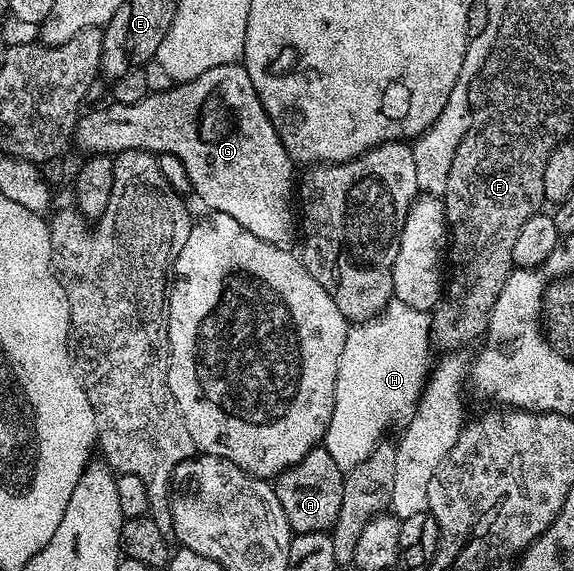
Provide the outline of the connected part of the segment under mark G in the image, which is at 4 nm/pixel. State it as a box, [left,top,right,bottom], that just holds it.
[75,62,295,244]

